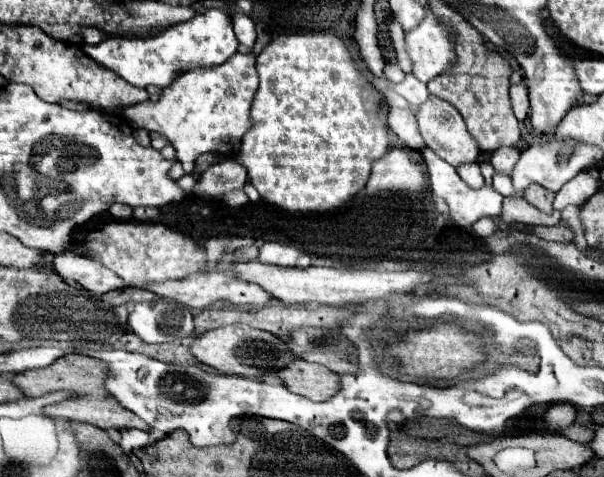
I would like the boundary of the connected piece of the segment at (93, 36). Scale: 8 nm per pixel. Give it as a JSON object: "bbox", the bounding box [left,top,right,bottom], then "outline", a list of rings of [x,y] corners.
{"bbox":[81,27,109,45],"outline":[[[83,27],[83,29],[81,29],[81,35],[83,35],[83,41],[85,41],[87,45],[95,45],[95,43],[103,41],[105,37],[109,37],[109,35],[105,35],[101,29],[97,29],[97,27]]]}

